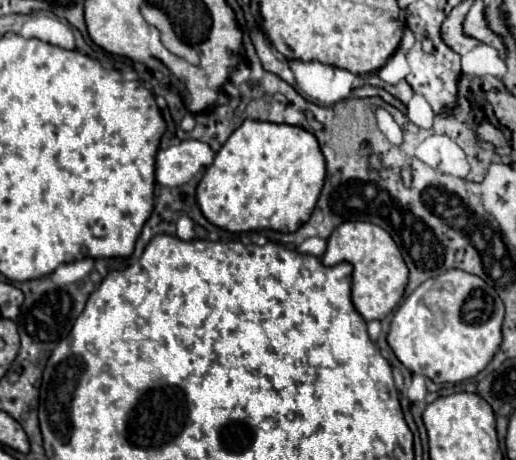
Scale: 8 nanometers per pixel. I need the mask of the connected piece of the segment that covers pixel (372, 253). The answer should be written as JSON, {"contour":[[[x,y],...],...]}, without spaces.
{"contour":[[[342,222],[330,234],[326,252],[322,256],[322,262],[326,266],[336,266],[340,262],[350,262],[354,266],[354,272],[352,272],[352,304],[366,322],[382,320],[386,314],[390,314],[396,308],[396,304],[404,296],[404,288],[406,288],[406,282],[408,282],[408,268],[402,260],[402,254],[398,250],[398,246],[390,238],[390,234],[382,228],[378,228],[376,224],[370,224],[370,222]]]}

